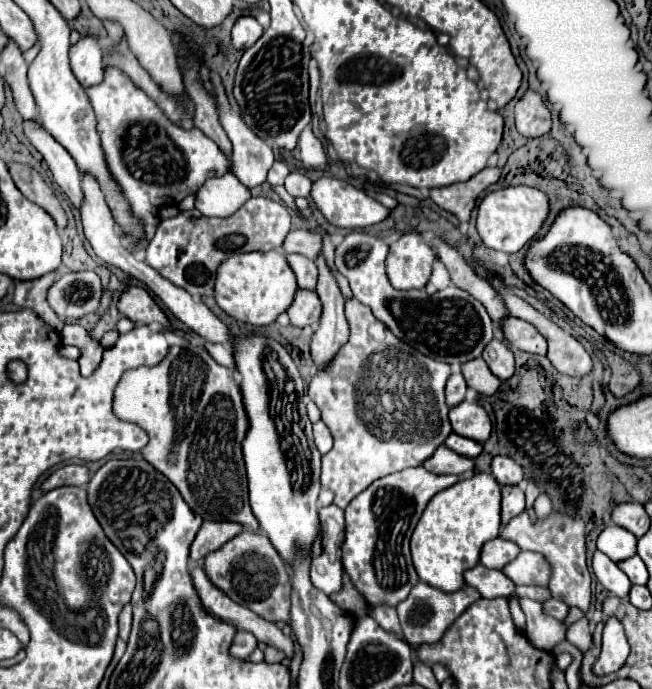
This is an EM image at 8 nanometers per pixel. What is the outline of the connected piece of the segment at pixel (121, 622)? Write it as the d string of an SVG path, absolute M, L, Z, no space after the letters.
M126 604L124 610L120 612L120 618L118 618L118 626L120 626L120 638L126 640L128 634L130 634L130 622L132 622L132 606Z

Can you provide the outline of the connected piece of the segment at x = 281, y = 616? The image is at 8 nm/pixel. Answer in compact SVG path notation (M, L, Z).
M244 530L234 536L222 548L206 556L204 570L208 578L232 600L244 604L258 616L264 616L270 622L282 620L290 626L290 576L282 558L272 548L270 540L260 532Z

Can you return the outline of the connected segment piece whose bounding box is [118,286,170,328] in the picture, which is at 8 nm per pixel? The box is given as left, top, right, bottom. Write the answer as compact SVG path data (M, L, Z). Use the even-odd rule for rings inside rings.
M132 286L130 290L126 290L120 300L118 300L118 310L130 318L132 322L142 322L142 324L160 324L164 328L170 326L166 314L162 312L162 308L154 302L154 298L138 286Z

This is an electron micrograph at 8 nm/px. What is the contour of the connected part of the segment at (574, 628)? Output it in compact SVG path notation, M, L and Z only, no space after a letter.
M580 618L578 622L574 622L566 632L566 640L572 642L580 652L586 652L592 646L592 634L588 630L588 620Z

